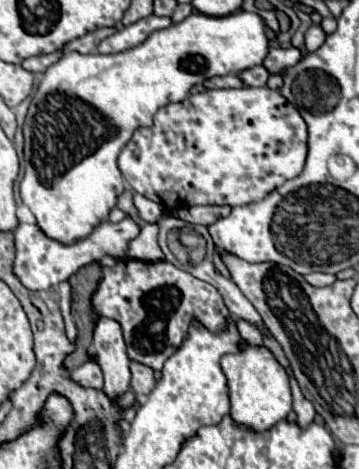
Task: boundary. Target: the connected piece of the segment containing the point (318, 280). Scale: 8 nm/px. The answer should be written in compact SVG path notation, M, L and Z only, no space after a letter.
M309 273L309 275L305 275L305 281L315 285L315 287L327 287L327 285L335 283L335 279L337 279L335 275L327 275L327 273Z

